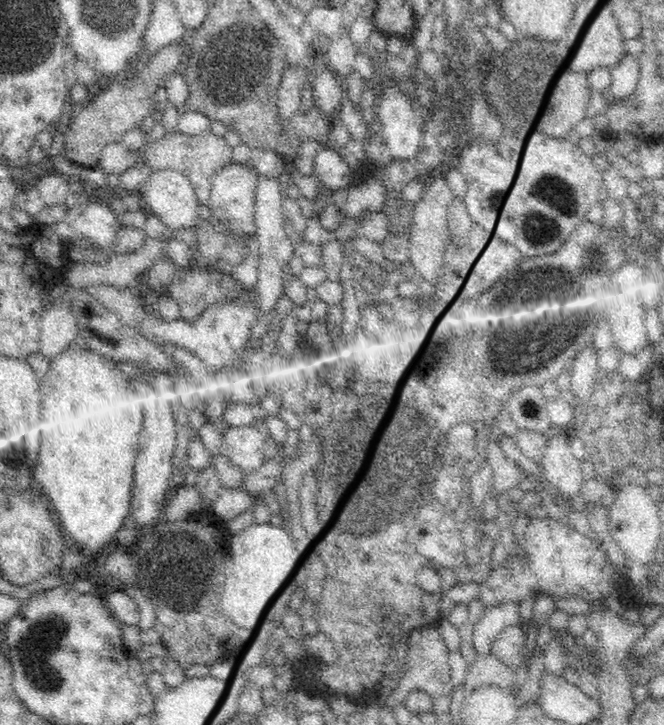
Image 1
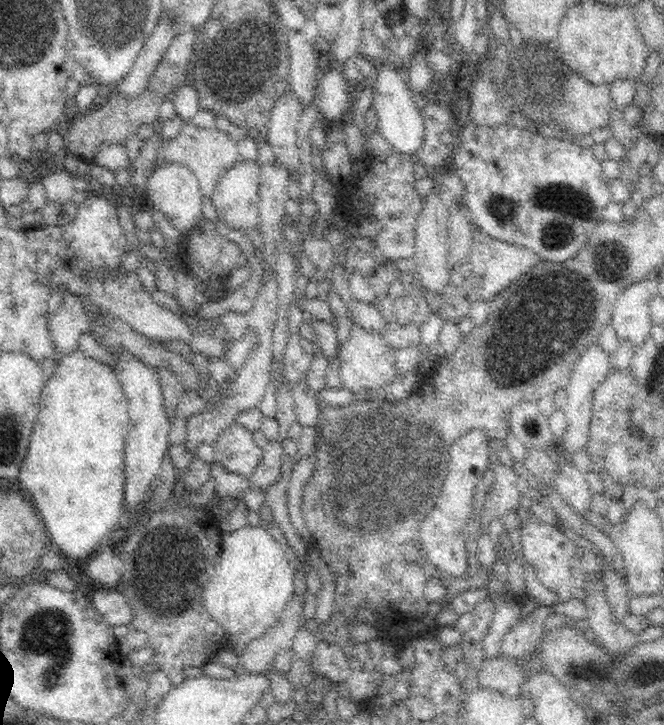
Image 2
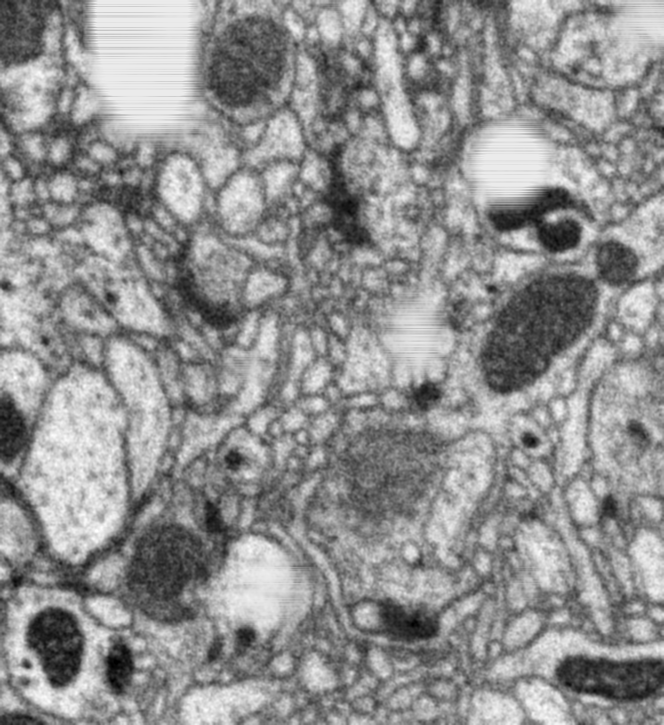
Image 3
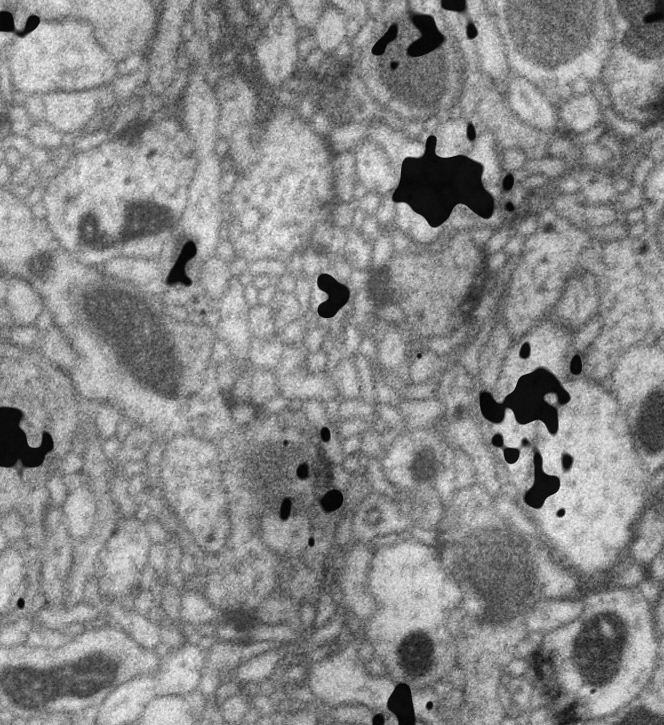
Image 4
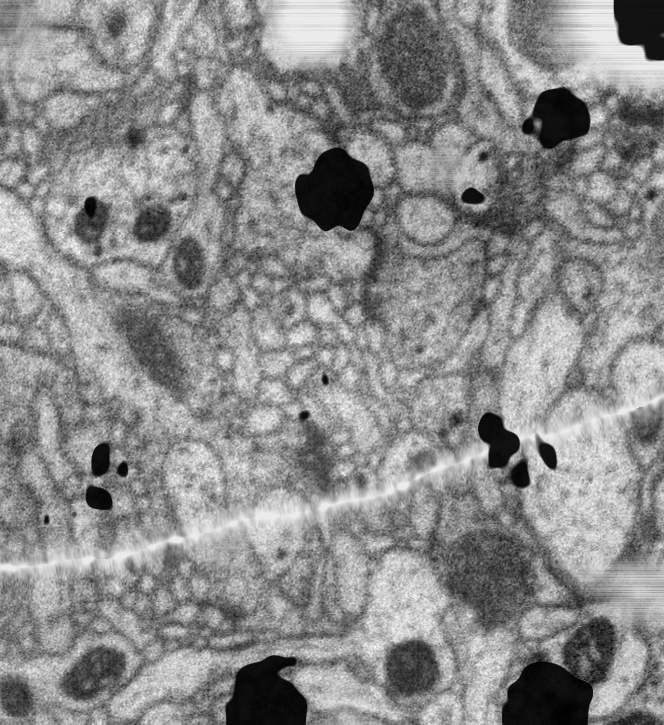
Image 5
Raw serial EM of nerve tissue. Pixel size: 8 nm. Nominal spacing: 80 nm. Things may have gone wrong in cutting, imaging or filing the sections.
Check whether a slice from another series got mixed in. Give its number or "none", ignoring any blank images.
none

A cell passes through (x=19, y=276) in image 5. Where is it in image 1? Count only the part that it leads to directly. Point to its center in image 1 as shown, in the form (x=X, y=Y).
(x=626, y=314)

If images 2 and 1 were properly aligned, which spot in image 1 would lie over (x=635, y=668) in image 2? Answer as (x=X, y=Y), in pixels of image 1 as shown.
(x=635, y=664)

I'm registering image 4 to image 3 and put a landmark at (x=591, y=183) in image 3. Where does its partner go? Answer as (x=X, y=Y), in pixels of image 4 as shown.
(x=72, y=183)

